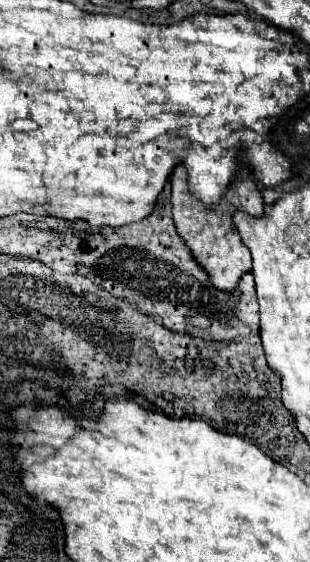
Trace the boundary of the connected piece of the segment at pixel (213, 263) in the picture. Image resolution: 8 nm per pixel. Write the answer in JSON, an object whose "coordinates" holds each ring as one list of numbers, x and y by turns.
{"coordinates":[[184,167,174,169,170,183,172,183,172,219,174,219,174,227,176,227,178,235,182,237,182,241,194,255,194,261,210,275,212,285,218,291,226,291,226,293,234,291,240,277,252,269,252,259,250,259,250,251,246,251,246,247,242,247,242,241,238,239,238,231,234,231,232,215,236,211,244,211,252,217,264,215,262,195,260,195,252,175,248,173,248,169,240,169,240,173,236,175,236,181,228,189,226,197,222,197,222,201,214,209,204,207,204,203,200,203,194,195,188,193]]}

